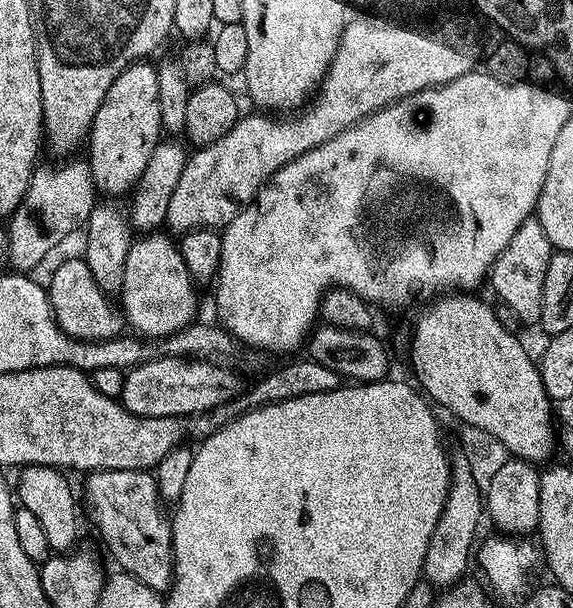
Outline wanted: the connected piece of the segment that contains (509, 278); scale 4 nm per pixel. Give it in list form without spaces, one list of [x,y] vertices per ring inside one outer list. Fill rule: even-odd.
[[[531,216],[520,224],[518,231],[508,240],[500,256],[492,264],[488,286],[498,293],[497,301],[516,312],[519,323],[537,324],[540,320],[540,296],[544,294],[544,272],[548,272],[548,260],[552,247],[537,217]]]

